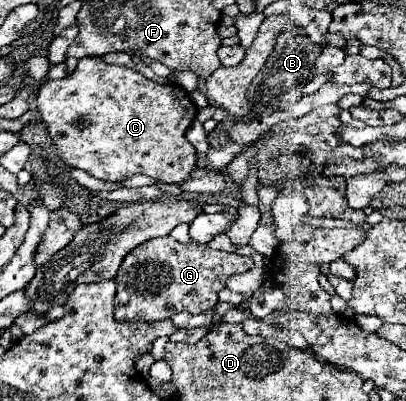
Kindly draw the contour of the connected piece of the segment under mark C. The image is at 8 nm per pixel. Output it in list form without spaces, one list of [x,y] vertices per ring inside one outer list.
[[[81,58],[75,72],[63,80],[45,80],[37,92],[37,98],[35,98],[35,104],[37,104],[37,110],[39,110],[39,116],[41,120],[47,124],[49,132],[51,132],[51,140],[55,140],[55,146],[57,146],[57,152],[59,156],[63,156],[63,160],[73,166],[73,168],[81,168],[85,170],[87,174],[99,178],[99,180],[109,180],[109,182],[123,182],[135,174],[145,174],[145,176],[151,176],[159,182],[167,182],[167,184],[179,184],[183,182],[191,170],[195,168],[195,148],[189,144],[189,140],[185,138],[185,132],[187,128],[191,126],[191,122],[195,120],[197,116],[197,108],[189,96],[189,92],[185,92],[181,86],[175,86],[175,84],[157,84],[149,78],[145,78],[143,74],[139,74],[137,70],[133,68],[123,68],[123,66],[111,66],[111,64],[105,64],[101,58]]]

